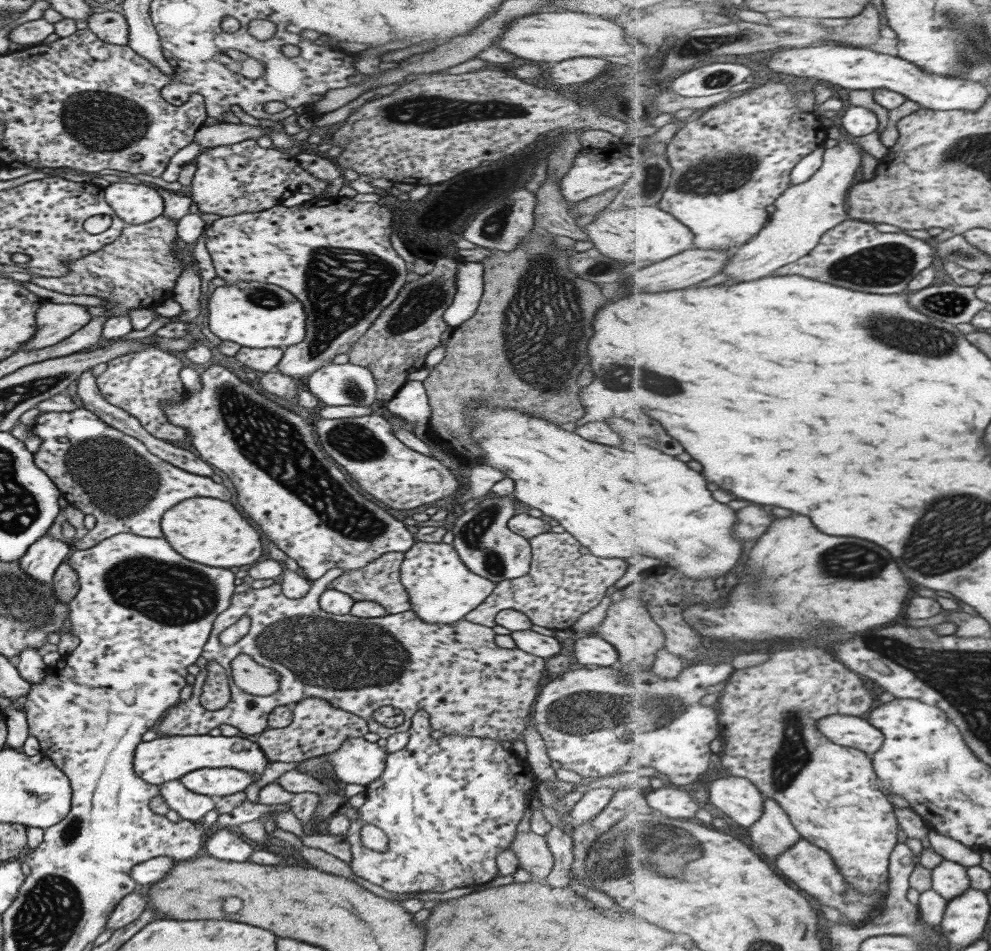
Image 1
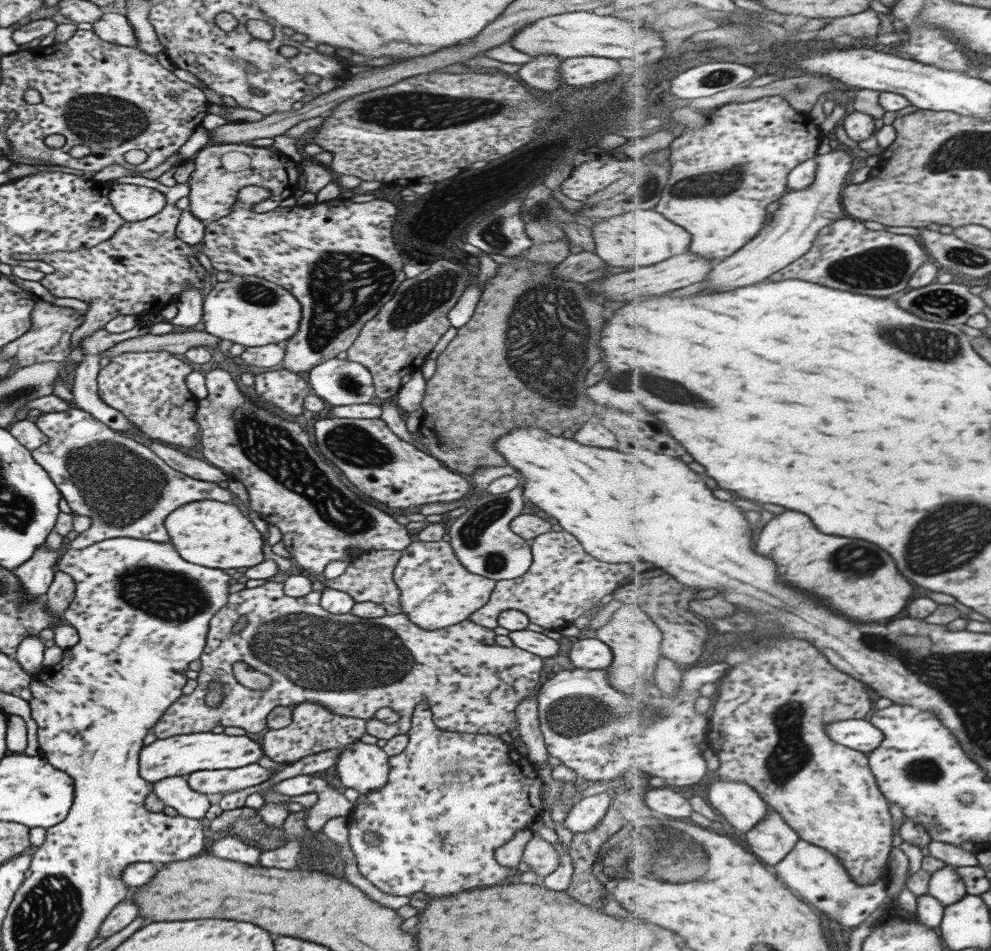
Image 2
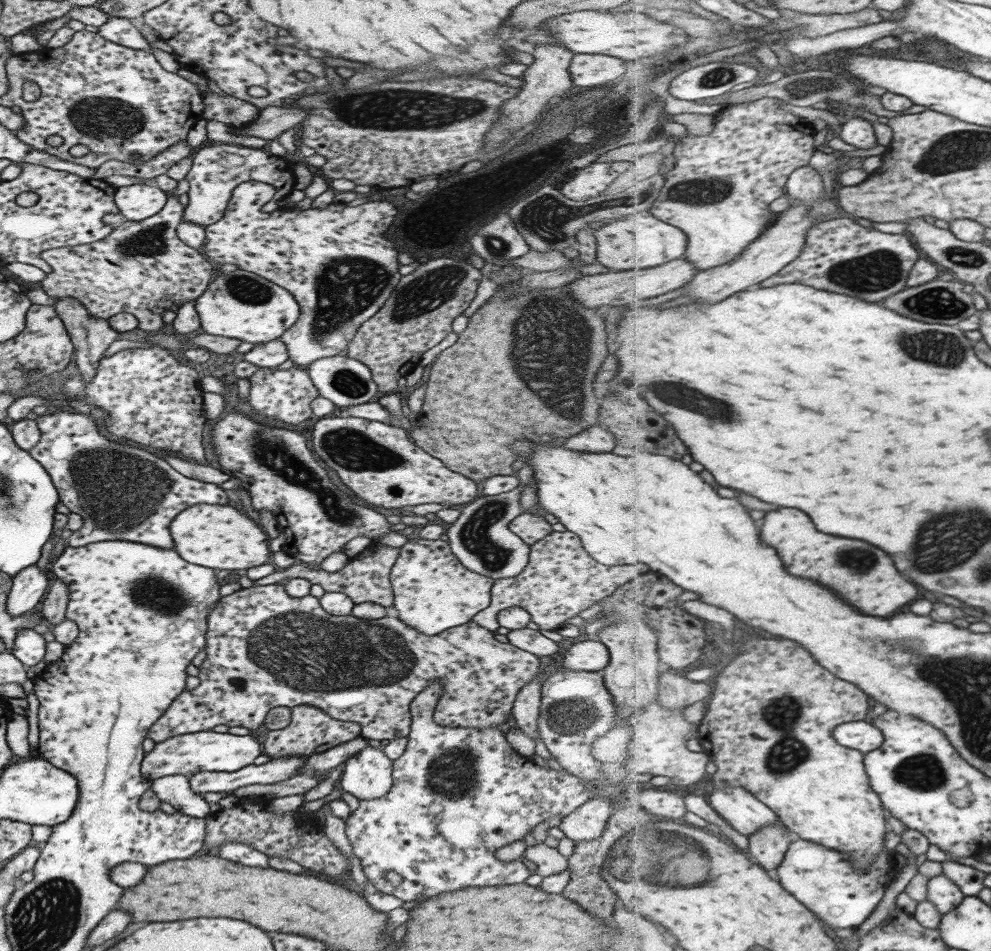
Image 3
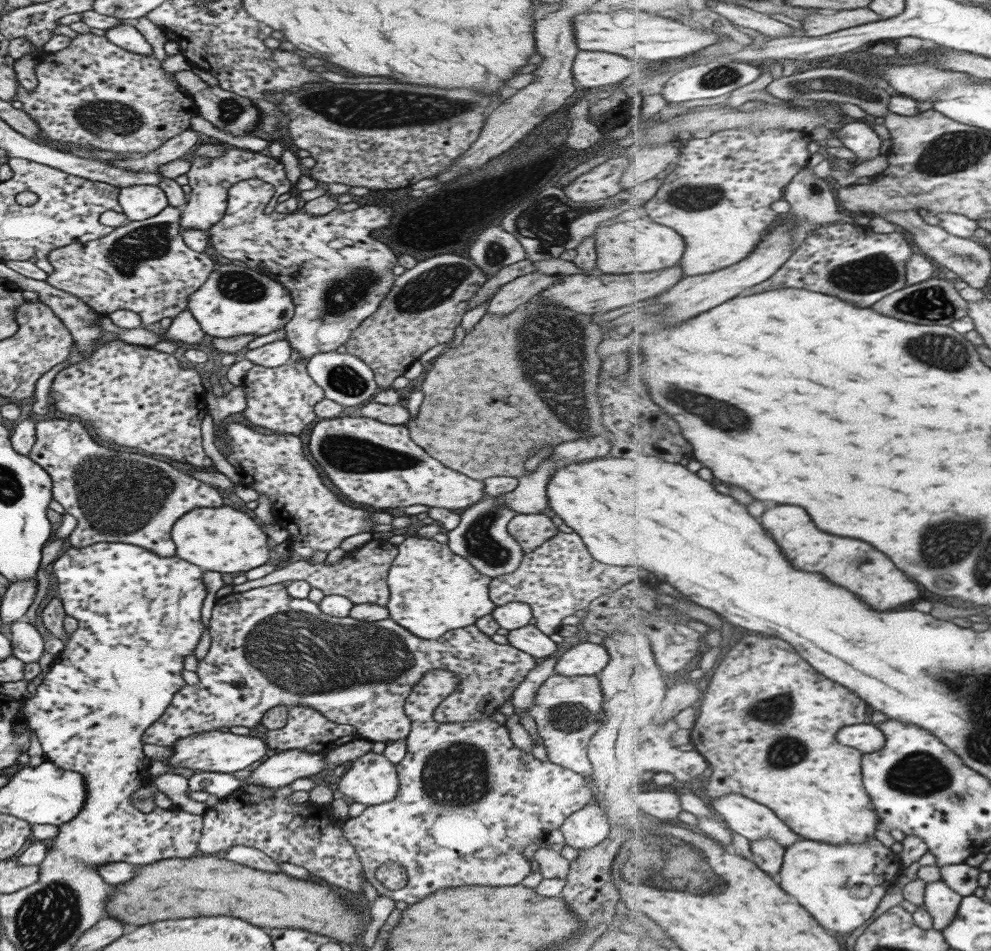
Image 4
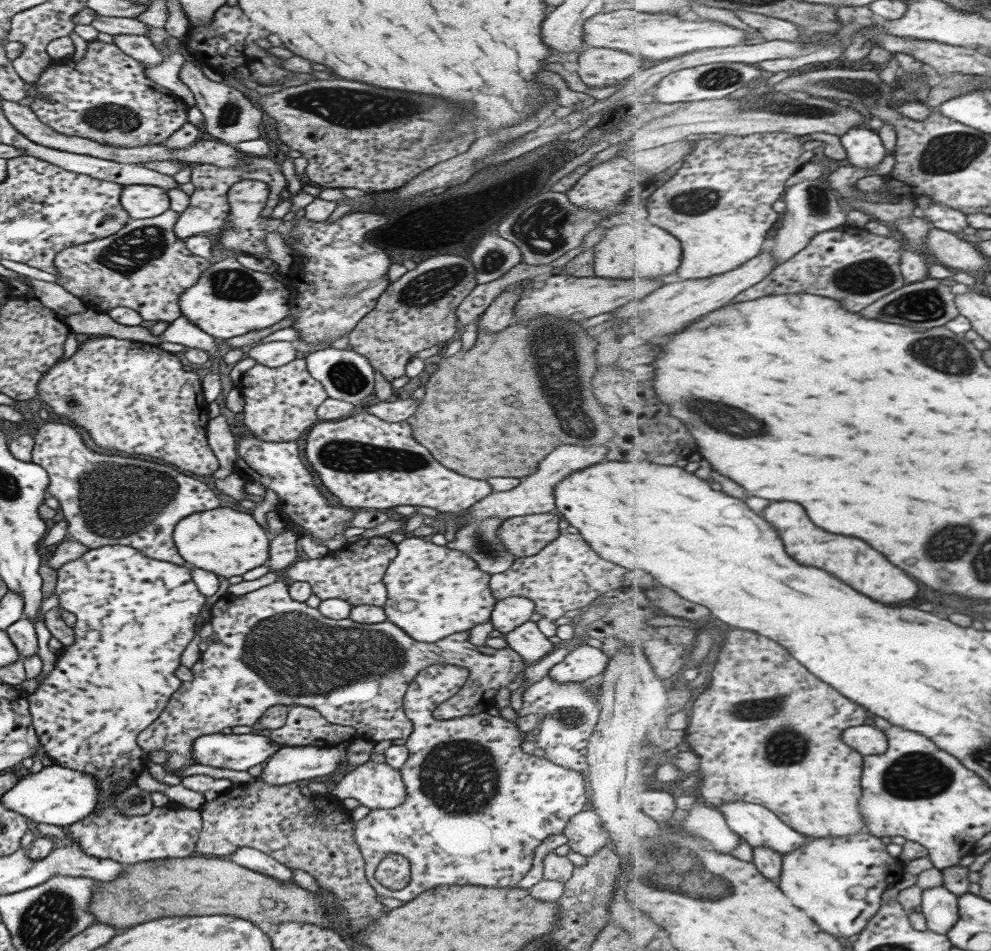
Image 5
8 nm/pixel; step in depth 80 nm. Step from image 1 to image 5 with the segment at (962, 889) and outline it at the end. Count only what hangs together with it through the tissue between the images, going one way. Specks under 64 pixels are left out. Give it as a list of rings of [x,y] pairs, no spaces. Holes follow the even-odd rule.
[[[944,884],[923,889],[921,912],[928,920],[928,928],[939,934],[949,934],[960,917],[959,896]]]

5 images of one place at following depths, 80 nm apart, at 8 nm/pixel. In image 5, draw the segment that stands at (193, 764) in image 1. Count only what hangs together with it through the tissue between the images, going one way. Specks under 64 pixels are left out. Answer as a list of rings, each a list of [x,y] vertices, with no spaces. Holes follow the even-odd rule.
[[[215,733],[191,741],[190,756],[194,764],[241,772],[261,764],[279,748],[263,735]]]

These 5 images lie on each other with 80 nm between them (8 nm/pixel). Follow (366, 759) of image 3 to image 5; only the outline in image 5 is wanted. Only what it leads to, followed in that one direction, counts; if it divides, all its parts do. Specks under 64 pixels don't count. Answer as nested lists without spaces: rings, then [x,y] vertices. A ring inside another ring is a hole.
[[[369,759],[348,772],[329,792],[338,799],[354,798],[371,809],[390,809],[404,801],[405,787],[398,770]]]

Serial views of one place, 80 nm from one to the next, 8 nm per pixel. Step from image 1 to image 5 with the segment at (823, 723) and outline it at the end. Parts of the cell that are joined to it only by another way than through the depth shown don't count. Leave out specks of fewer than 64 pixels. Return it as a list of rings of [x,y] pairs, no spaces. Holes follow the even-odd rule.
[[[854,726],[843,734],[843,742],[855,747],[862,755],[883,754],[889,748],[886,731],[876,726]]]

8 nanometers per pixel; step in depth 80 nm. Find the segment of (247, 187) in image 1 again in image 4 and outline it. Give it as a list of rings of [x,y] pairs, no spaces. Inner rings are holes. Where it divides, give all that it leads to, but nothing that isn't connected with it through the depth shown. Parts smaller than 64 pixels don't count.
[[[224,145],[225,150],[223,150],[222,155],[217,158],[207,158],[207,157],[193,157],[189,159],[190,167],[189,170],[184,174],[187,177],[189,188],[189,198],[186,199],[184,206],[180,211],[179,219],[179,230],[183,229],[199,229],[206,231],[212,224],[215,224],[225,212],[226,209],[226,198],[228,188],[230,188],[236,182],[240,180],[245,180],[249,178],[256,178],[274,186],[274,193],[272,194],[271,200],[265,205],[264,212],[270,213],[275,208],[277,204],[277,197],[285,192],[289,193],[287,178],[285,177],[285,172],[283,171],[283,164],[279,161],[279,158],[267,157],[261,155],[257,152],[249,152],[248,150],[239,150],[234,147],[229,147]]]

